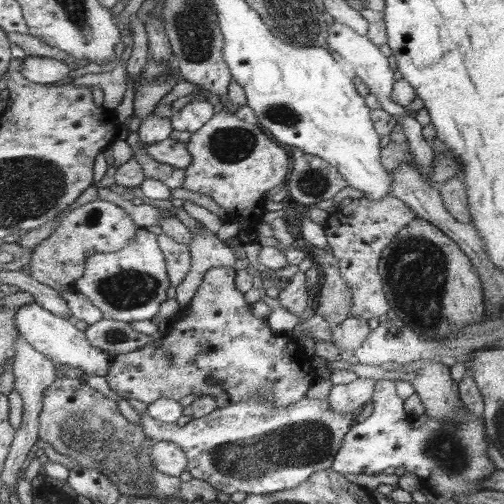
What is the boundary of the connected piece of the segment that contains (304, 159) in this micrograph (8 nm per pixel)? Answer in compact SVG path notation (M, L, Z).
M301 148L291 149L294 165L286 179L292 202L301 206L314 205L321 200L331 200L350 184L340 170L319 156L304 152Z

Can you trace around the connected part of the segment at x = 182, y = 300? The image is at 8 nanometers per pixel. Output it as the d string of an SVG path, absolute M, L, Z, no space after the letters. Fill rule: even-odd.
M203 226L199 232L194 232L190 242L190 251L192 254L192 269L183 283L176 287L175 298L180 306L190 304L197 291L199 291L200 285L204 282L205 275L212 268L231 267L235 269L235 260L237 260L236 253L229 247L228 243L219 240L216 233Z

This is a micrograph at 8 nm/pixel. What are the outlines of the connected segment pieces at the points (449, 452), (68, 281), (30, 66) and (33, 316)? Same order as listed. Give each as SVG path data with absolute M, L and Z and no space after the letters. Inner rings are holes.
M389 379L376 380L377 384L373 398L371 398L372 413L360 423L351 426L351 430L346 437L341 440L341 449L335 455L332 469L341 474L379 474L385 472L387 468L405 468L405 472L411 472L419 478L422 486L431 493L435 493L443 500L454 500L471 496L485 490L483 480L495 472L493 460L487 456L487 433L486 420L481 421L479 417L473 415L466 408L458 412L456 418L452 420L437 420L436 418L427 419L420 427L413 427L413 417L408 416L403 409L403 400L400 399L395 390L395 381Z
M98 198L71 210L60 225L33 249L31 276L59 292L73 289L86 269L87 257L95 253L110 253L130 245L141 227L118 203Z
M27 56L24 59L23 75L39 85L52 85L59 80L69 80L72 68L63 61L53 58Z
M37 301L23 305L16 314L16 327L27 342L43 354L46 354L57 365L82 368L89 376L106 376L116 359L115 354L109 354L90 343L86 331L75 326L74 319L67 319L43 308Z

